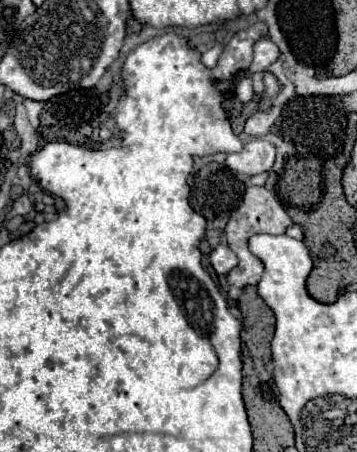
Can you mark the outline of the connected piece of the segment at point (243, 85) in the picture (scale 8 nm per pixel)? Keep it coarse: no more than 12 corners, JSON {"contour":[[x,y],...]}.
{"contour":[[249,78],[235,86],[235,96],[243,104],[251,102],[253,90]]}

